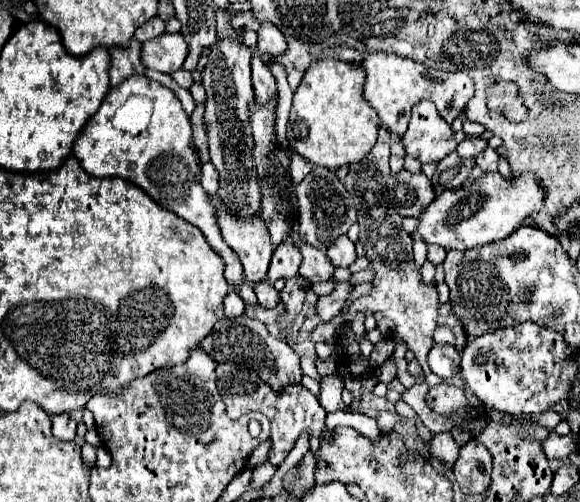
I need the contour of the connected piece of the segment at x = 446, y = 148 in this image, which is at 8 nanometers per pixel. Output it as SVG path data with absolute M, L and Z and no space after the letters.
M420 101L414 105L402 143L406 155L418 159L420 163L440 161L456 149L454 131L438 115L436 107L430 101Z

